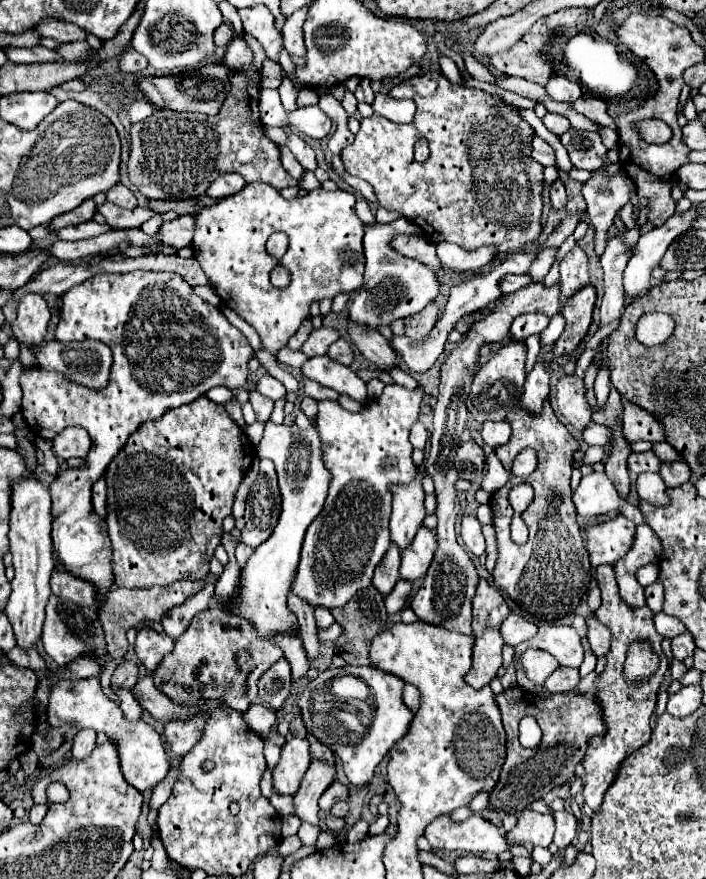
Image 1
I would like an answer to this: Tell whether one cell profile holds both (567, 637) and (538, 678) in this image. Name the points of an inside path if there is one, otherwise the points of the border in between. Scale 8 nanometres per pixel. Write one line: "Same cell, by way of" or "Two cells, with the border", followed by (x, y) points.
Two cells, with the border (519, 658), (523, 655), (523, 652), (528, 649), (545, 650), (545, 652), (552, 654), (557, 659), (557, 662), (560, 665)

